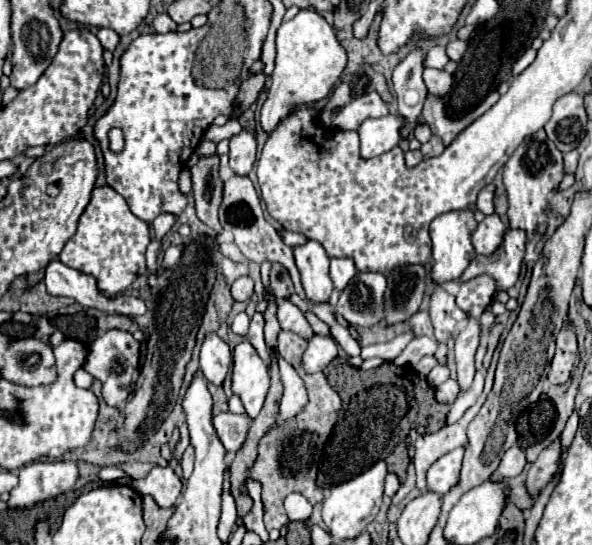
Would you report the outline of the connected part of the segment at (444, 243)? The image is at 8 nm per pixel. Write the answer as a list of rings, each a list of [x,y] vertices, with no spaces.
[[[462,210],[462,212],[448,212],[432,220],[430,224],[430,238],[432,238],[432,278],[434,282],[446,282],[446,280],[456,280],[460,274],[466,270],[468,262],[476,256],[474,246],[472,246],[472,232],[476,230],[478,222],[474,220],[472,210]]]

